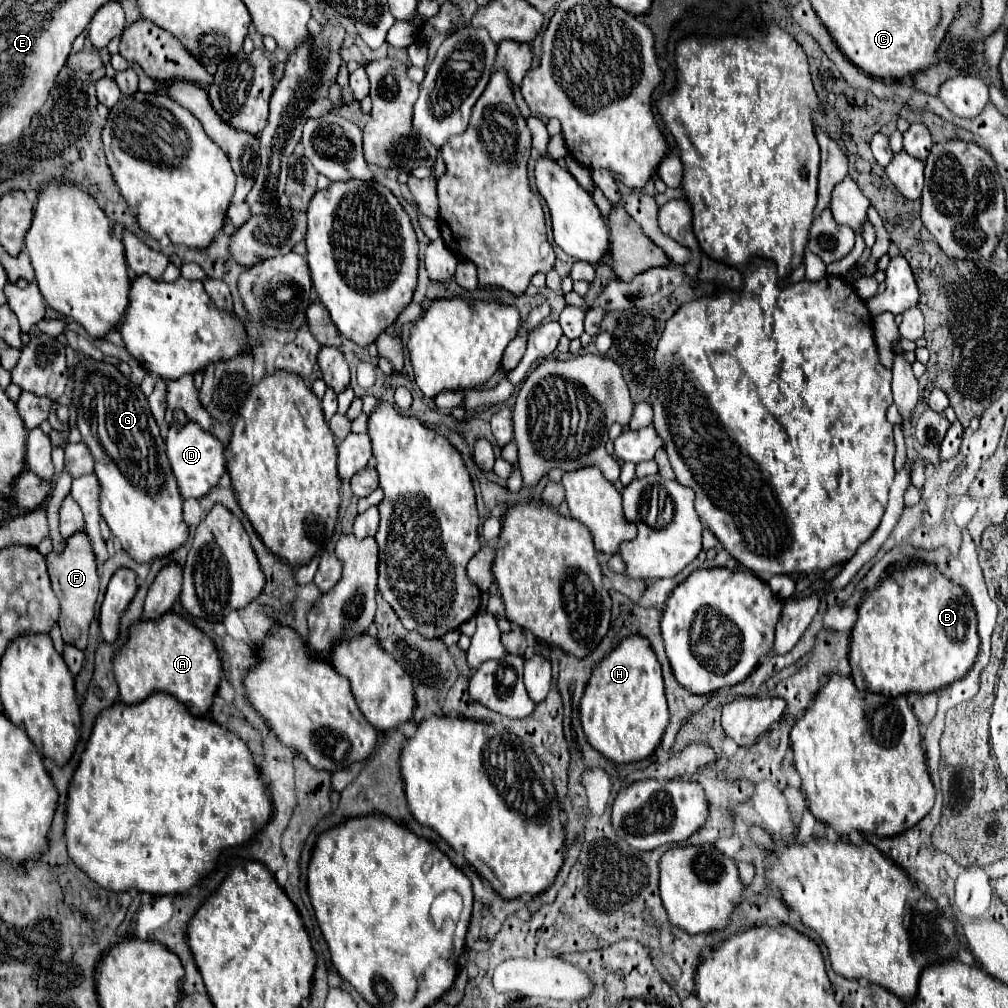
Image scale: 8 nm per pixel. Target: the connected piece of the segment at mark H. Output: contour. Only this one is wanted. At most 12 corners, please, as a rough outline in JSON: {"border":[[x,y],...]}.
{"border":[[627,637],[595,667],[579,711],[613,763],[657,749],[661,665]]}

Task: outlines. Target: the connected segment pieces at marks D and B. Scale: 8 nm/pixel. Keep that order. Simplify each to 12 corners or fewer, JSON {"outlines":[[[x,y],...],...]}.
{"outlines":[[[173,423],[167,455],[183,499],[227,471],[225,447],[197,423]],[[916,562],[861,605],[857,689],[931,693],[975,663],[969,595]]]}

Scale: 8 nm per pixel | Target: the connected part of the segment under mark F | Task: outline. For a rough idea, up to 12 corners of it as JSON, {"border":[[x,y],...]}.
{"border":[[85,533],[47,567],[63,641],[85,649],[99,575]]}

